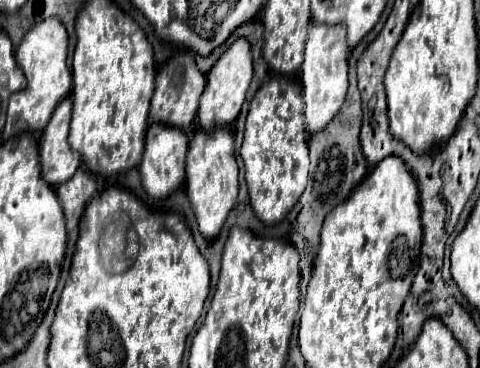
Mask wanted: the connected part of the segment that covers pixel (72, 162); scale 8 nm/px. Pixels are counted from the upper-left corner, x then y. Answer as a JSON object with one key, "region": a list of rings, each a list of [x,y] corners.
{"region":[[[65,97],[47,127],[43,129],[43,137],[39,141],[39,157],[41,157],[41,175],[51,185],[59,185],[61,181],[69,181],[73,173],[81,167],[81,155],[69,145],[69,121],[71,121],[73,103]]]}

